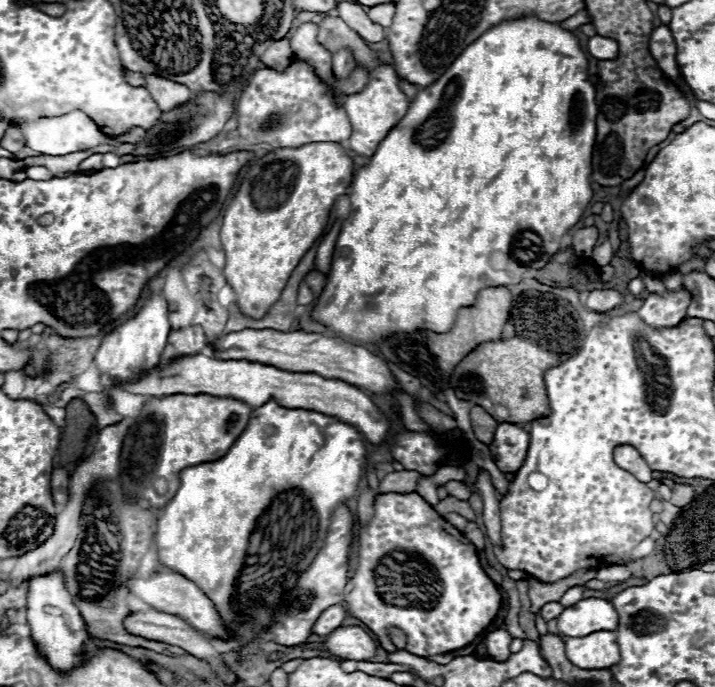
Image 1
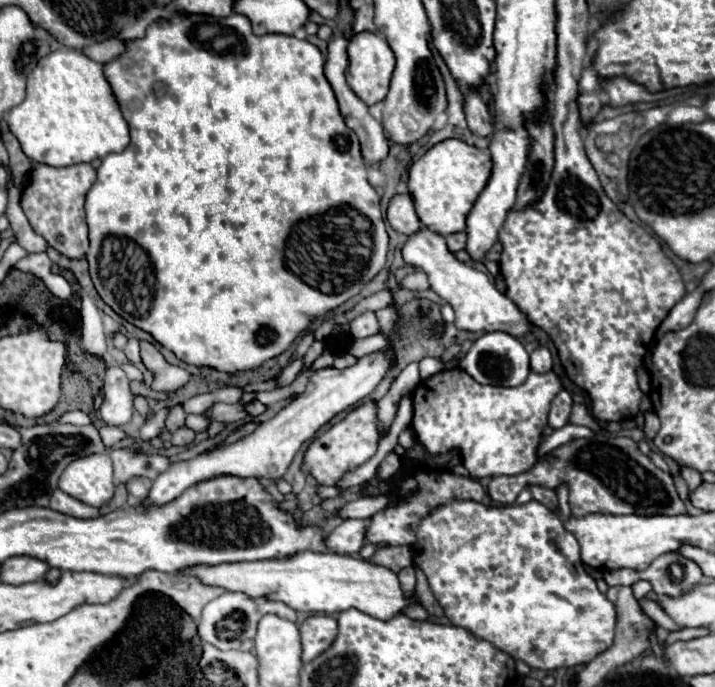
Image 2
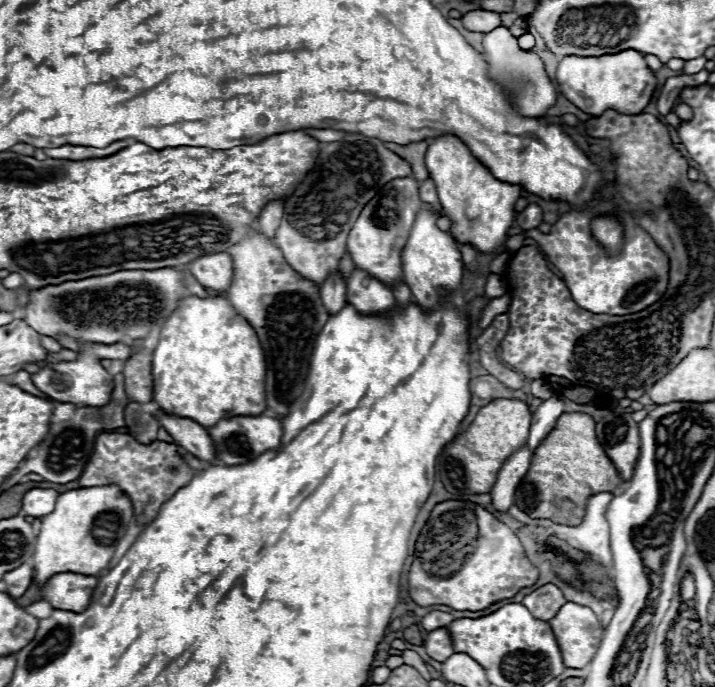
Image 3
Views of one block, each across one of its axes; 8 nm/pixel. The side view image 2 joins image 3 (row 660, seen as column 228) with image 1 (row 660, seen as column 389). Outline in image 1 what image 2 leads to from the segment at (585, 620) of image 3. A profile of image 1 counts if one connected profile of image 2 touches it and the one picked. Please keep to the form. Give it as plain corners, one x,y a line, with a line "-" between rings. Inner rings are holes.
598,630
582,638
566,638
568,660
584,670
610,668
620,662
618,636
614,630

